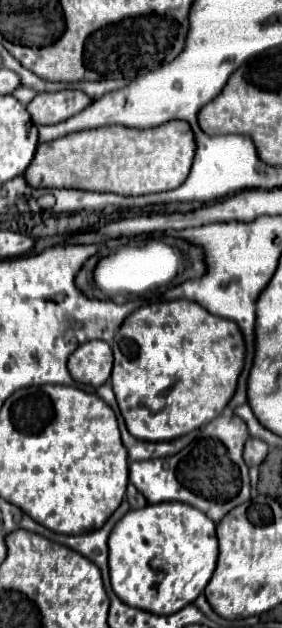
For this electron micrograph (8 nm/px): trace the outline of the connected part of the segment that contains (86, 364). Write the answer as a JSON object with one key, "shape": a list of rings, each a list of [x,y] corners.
{"shape":[[[104,341],[80,345],[68,359],[68,371],[76,383],[100,387],[112,373],[112,349]]]}

